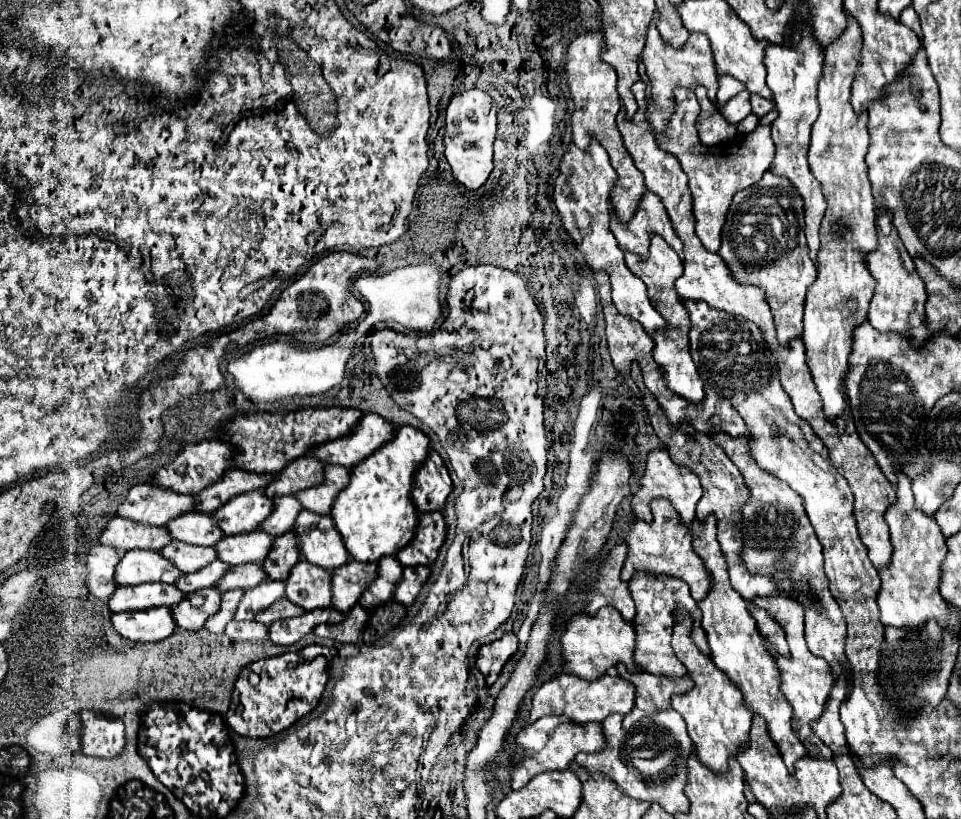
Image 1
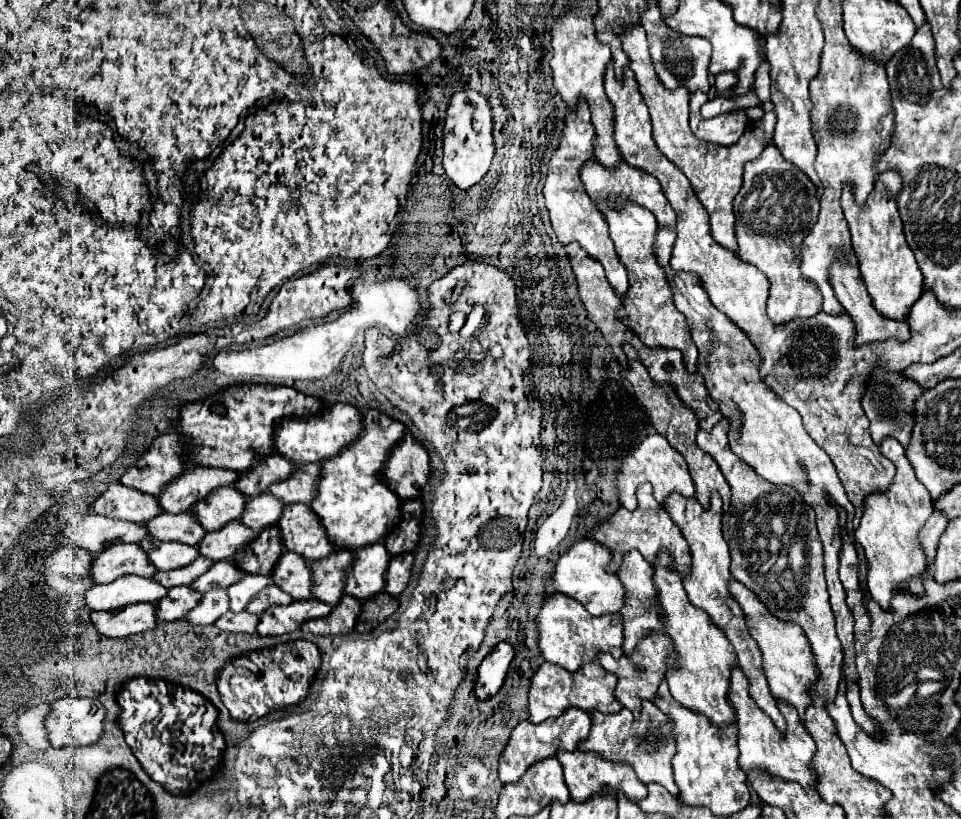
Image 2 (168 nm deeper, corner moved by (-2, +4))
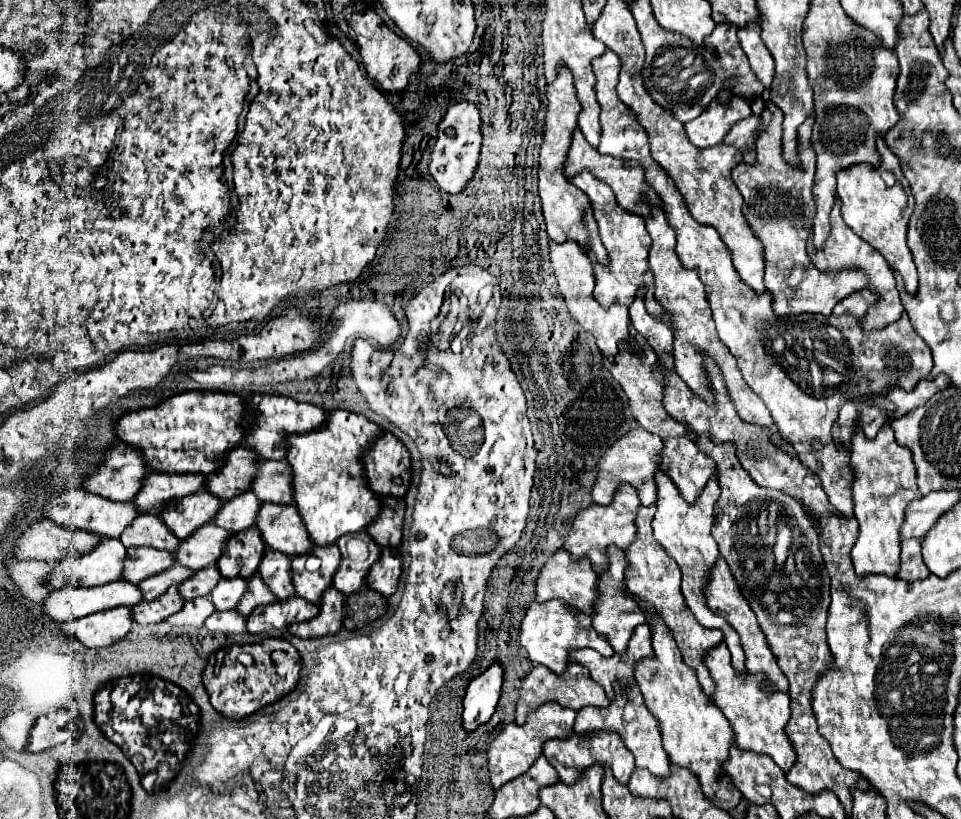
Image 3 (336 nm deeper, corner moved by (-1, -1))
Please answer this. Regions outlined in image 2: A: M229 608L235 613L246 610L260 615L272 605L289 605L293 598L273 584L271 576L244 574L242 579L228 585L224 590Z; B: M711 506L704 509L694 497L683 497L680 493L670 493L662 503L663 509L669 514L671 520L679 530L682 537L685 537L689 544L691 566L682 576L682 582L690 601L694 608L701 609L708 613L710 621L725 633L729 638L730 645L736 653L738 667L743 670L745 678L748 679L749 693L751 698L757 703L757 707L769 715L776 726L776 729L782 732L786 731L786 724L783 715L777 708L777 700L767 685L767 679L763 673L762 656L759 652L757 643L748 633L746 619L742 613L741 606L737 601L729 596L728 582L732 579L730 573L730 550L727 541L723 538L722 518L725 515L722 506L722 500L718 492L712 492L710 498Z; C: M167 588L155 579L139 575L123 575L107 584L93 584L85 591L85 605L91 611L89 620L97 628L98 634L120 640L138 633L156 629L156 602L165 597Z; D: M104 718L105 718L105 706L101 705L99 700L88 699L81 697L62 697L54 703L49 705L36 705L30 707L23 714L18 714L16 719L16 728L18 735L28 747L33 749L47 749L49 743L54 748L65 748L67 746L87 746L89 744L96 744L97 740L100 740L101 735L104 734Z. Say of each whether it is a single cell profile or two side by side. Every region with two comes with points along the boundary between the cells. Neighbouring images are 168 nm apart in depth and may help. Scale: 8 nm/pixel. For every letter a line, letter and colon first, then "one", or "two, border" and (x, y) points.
A: two, border (272, 584), (258, 592), (246, 604), (246, 609)
B: one
C: two, border (154, 603), (132, 602), (112, 610), (91, 611)
D: two, border (51, 707), (44, 720), (46, 739), (49, 742)

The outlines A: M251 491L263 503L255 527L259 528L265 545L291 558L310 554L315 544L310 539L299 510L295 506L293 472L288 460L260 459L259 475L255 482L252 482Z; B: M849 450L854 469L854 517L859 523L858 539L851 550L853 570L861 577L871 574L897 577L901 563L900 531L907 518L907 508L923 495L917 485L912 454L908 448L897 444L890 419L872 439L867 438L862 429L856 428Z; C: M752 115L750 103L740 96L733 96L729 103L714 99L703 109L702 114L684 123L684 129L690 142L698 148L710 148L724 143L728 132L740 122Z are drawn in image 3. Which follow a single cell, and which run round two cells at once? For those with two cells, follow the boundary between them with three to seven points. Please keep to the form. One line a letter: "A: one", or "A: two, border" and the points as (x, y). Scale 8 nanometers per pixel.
A: two, border (263, 503), (266, 501), (282, 504), (294, 503)
B: one
C: one

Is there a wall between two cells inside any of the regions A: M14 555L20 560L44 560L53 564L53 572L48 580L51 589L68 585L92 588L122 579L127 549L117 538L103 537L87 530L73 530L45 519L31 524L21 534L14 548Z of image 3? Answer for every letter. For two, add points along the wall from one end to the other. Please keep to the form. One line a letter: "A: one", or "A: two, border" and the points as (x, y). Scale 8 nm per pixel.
A: two, border (102, 536), (98, 543), (86, 553), (80, 556), (63, 557), (53, 564)

